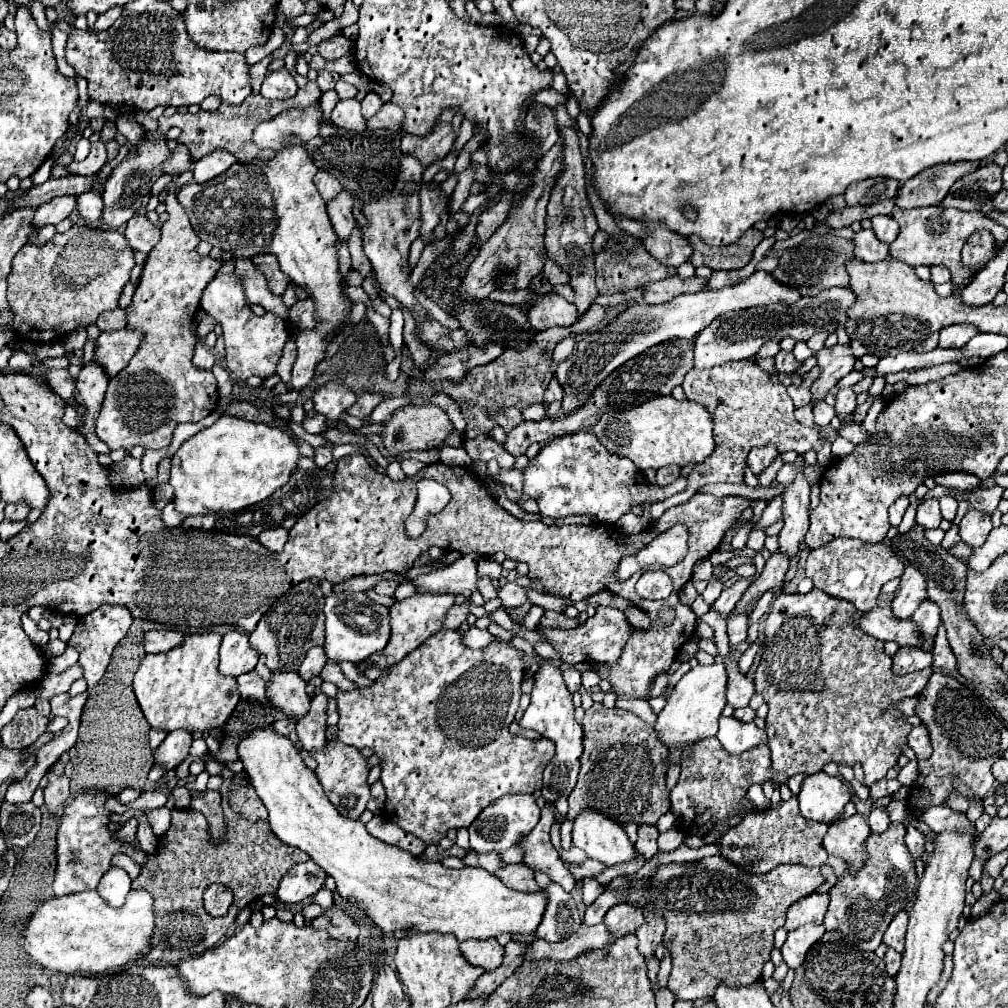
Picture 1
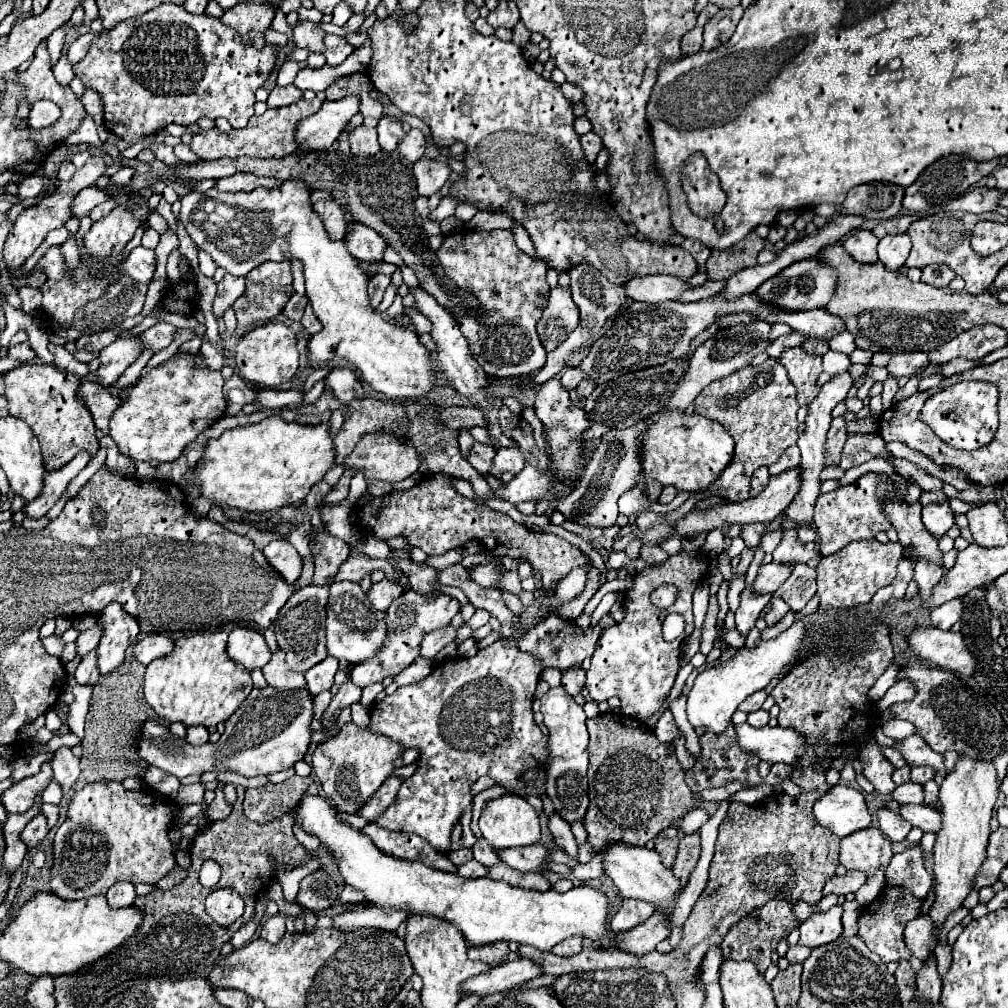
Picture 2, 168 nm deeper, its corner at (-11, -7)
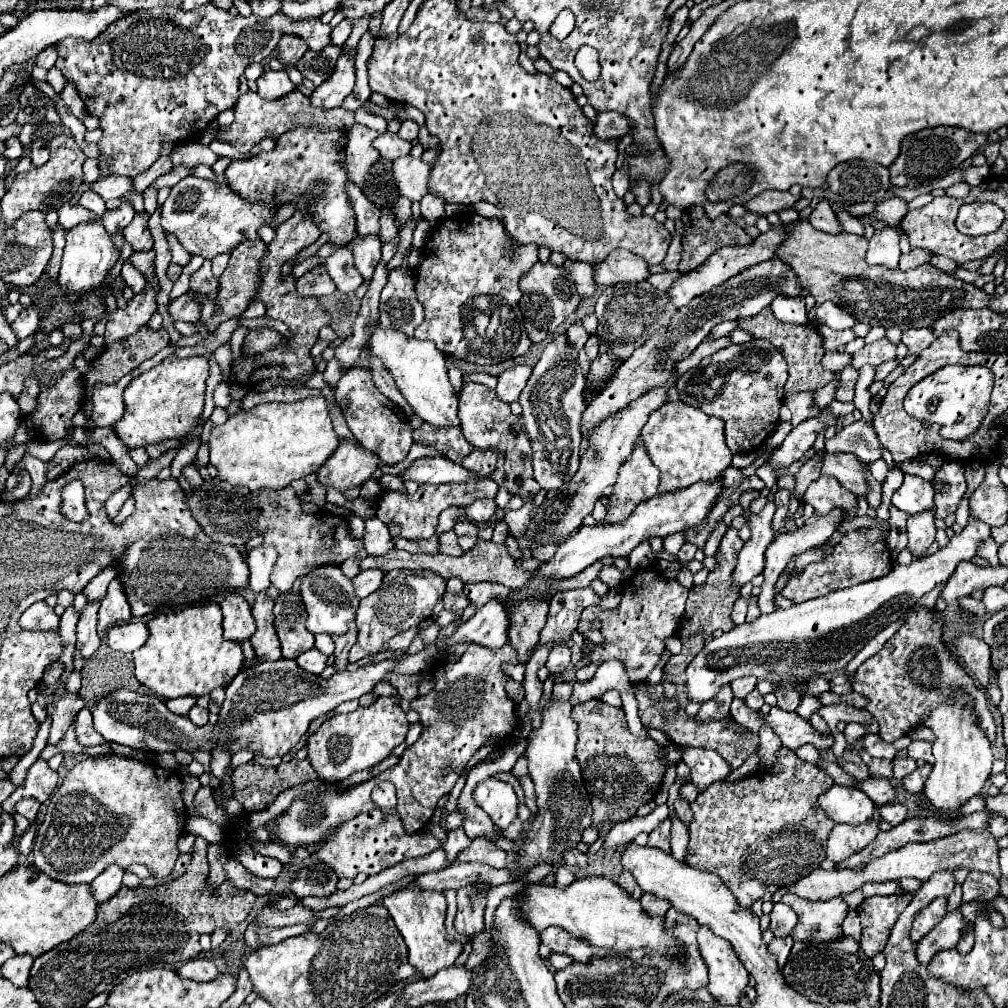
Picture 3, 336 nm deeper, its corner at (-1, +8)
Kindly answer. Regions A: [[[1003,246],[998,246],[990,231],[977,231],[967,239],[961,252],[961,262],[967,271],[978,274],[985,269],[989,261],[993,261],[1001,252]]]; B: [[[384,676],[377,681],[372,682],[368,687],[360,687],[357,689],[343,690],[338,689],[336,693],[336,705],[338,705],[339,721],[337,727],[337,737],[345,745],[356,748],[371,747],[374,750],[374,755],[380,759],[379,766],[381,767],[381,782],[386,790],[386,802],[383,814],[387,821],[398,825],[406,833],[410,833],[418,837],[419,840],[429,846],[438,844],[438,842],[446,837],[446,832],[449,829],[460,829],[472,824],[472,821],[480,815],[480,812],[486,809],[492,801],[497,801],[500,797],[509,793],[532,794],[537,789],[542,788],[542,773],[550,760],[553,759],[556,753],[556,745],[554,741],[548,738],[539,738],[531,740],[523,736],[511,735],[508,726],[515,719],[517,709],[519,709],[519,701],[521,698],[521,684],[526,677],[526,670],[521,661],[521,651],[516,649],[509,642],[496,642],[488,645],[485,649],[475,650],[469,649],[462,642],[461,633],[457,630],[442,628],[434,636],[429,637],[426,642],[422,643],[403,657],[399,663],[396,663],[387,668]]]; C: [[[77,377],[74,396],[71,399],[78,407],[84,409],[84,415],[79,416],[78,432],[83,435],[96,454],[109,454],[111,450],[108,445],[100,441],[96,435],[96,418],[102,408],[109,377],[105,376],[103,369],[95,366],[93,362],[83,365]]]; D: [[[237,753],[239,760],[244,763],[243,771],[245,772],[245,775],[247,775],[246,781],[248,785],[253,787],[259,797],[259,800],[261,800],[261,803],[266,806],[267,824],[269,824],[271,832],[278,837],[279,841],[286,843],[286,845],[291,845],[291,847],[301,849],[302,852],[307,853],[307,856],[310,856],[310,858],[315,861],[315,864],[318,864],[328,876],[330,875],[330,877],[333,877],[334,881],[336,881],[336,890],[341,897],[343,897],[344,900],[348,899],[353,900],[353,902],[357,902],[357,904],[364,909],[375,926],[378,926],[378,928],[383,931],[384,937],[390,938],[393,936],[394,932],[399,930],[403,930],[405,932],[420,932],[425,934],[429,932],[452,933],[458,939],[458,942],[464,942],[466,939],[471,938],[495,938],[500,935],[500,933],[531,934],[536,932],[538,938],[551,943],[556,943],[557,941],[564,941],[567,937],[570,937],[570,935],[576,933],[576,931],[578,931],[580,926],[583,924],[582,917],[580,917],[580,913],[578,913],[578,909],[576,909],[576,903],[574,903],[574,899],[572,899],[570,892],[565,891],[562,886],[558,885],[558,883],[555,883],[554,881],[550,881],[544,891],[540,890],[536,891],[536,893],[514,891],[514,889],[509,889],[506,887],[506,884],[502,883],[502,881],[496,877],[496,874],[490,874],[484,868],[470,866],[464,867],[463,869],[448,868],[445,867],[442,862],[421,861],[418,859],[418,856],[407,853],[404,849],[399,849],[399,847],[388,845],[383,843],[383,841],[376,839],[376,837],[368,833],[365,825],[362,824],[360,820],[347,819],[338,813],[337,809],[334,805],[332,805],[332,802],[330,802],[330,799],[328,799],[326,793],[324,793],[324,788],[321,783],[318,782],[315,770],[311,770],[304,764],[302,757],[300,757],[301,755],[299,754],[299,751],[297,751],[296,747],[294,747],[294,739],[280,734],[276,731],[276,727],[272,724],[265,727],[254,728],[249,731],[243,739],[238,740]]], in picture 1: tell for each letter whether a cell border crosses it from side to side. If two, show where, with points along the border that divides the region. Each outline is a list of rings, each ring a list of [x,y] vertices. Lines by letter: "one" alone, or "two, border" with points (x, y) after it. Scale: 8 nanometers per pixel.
A: one
B: one
C: one
D: two, border (542, 892), (545, 894), (546, 903), (540, 921), (535, 928), (536, 931)

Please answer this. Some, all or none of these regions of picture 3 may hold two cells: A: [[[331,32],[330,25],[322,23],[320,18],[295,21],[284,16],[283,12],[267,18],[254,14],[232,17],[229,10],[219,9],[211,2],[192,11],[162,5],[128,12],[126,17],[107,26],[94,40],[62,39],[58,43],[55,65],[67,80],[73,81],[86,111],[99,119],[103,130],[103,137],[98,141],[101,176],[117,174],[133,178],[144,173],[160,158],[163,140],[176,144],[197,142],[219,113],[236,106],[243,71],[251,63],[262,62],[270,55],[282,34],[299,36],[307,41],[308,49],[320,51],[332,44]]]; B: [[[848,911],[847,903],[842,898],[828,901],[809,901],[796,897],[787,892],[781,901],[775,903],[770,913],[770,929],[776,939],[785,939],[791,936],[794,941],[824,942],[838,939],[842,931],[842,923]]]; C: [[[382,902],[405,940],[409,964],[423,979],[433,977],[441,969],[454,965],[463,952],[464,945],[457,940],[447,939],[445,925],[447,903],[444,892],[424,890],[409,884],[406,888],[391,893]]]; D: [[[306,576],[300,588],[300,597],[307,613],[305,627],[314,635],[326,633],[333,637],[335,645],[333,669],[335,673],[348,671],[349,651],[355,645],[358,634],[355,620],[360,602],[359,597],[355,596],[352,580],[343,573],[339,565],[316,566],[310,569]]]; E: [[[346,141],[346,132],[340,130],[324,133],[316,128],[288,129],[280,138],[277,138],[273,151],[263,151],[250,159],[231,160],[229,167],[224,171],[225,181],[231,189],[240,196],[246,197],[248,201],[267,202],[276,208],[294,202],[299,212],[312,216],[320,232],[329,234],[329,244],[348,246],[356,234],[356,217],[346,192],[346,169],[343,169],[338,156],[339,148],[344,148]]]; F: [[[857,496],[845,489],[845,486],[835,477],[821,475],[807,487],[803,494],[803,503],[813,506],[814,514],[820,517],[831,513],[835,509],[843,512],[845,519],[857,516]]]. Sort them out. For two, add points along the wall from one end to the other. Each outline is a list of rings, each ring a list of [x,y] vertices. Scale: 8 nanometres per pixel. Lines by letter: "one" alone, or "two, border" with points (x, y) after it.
A: one
B: two, border (781, 901), (785, 902), (797, 917), (790, 933), (791, 935)
C: one
D: two, border (354, 621), (352, 620), (347, 625), (345, 632), (332, 636)
E: one
F: one

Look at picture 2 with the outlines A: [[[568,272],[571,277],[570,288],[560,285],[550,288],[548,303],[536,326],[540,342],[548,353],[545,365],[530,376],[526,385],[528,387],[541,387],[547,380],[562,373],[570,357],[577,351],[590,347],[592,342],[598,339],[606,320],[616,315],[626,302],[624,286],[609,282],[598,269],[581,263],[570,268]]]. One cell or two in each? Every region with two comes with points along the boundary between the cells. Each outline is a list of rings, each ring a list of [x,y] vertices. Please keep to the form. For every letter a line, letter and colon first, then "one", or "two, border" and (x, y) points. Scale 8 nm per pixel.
A: two, border (570, 288), (572, 301), (579, 311), (578, 324), (557, 347), (548, 352)

